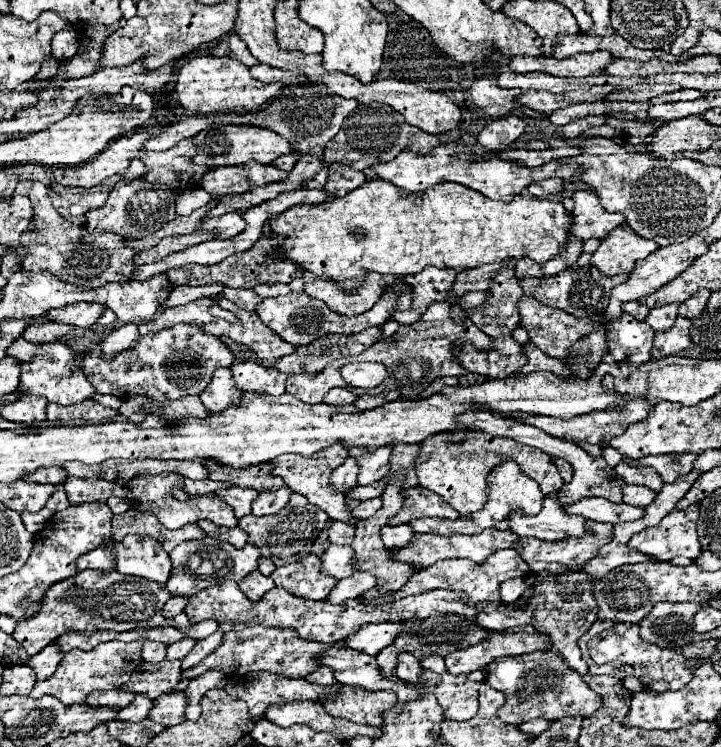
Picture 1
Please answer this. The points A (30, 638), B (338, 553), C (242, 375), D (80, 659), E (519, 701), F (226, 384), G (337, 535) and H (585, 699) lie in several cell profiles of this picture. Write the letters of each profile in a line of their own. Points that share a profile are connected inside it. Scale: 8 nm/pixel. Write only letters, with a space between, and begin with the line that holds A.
A
B
C
D
E H
F
G

